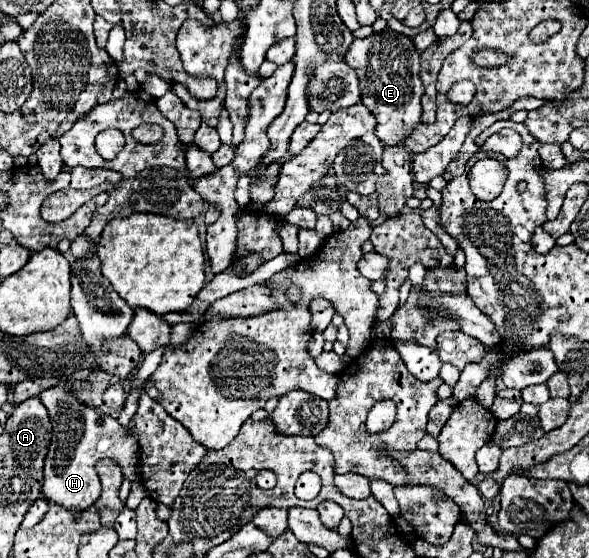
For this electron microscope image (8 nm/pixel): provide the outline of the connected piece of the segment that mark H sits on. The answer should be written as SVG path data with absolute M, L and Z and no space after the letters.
M60 381L58 387L52 387L52 389L46 389L46 393L40 393L40 401L50 413L52 435L54 435L46 453L44 481L40 487L40 493L46 501L60 505L72 511L74 515L80 515L90 505L94 505L102 493L100 479L96 475L94 465L98 459L104 459L104 457L118 461L128 481L140 479L138 477L140 449L138 449L136 437L128 435L126 429L116 419L102 415L100 409L92 409L76 401L68 381Z

